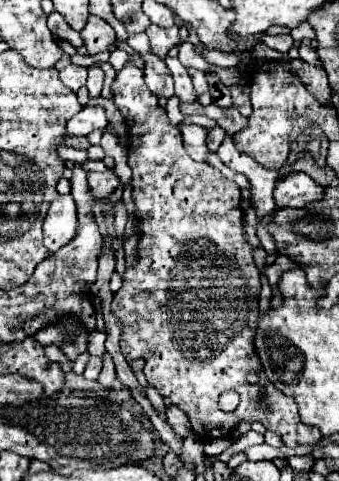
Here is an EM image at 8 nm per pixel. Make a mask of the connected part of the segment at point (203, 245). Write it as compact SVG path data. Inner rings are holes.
M133 60L117 74L111 84L115 94L113 102L125 118L129 128L129 168L133 170L133 202L137 218L137 262L125 266L123 286L115 292L111 310L121 322L121 352L127 362L135 358L145 360L143 374L161 396L169 398L171 404L181 408L191 422L191 430L201 442L229 436L239 422L261 422L267 430L281 436L285 446L317 444L321 432L305 426L299 420L299 412L291 396L271 388L271 412L259 406L259 394L265 388L267 378L263 376L261 362L253 348L253 336L259 324L259 270L253 264L253 248L243 238L243 212L239 208L239 186L227 180L219 170L209 164L195 162L185 152L181 132L167 120L165 108L157 104L157 96L145 86L143 70ZM255 372L261 382L247 384L247 374ZM225 390L237 390L241 402L235 412L221 412L217 398Z

